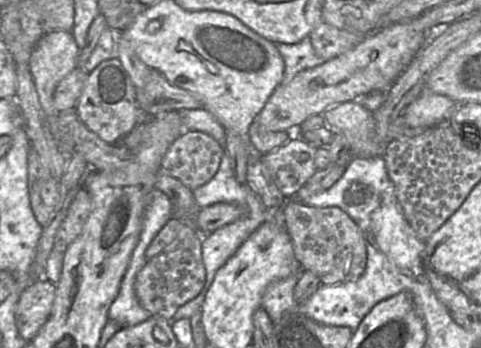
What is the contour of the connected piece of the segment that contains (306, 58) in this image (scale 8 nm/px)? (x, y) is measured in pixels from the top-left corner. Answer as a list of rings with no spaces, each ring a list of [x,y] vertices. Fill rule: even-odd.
[[[309,36],[293,44],[275,44],[284,61],[283,82],[291,80],[300,71],[323,63],[323,60],[315,53]]]

